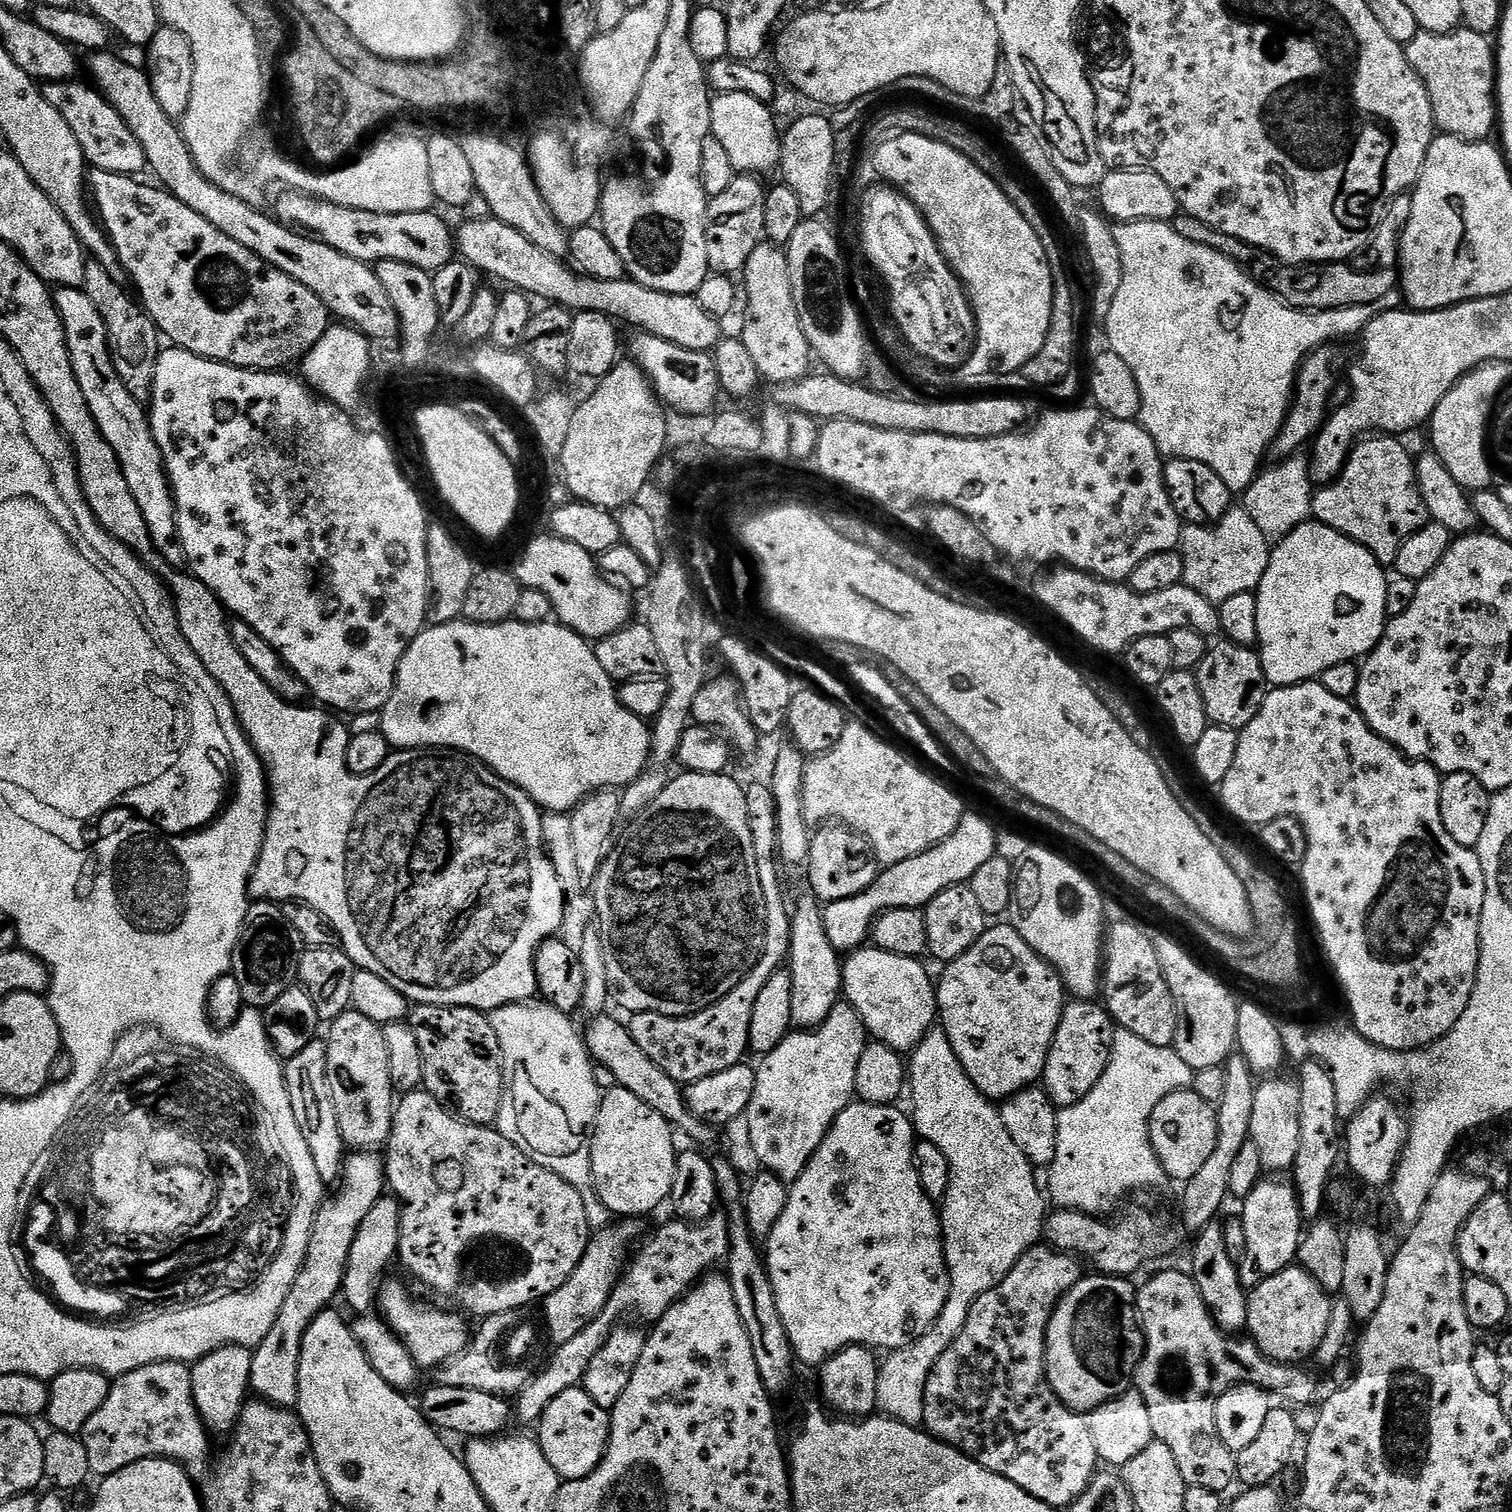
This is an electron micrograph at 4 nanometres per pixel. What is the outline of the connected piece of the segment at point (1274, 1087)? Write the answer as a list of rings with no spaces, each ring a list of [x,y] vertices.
[[[1264,1078],[1256,1085],[1256,1093],[1254,1094],[1254,1111],[1250,1114],[1250,1134],[1248,1139],[1254,1146],[1258,1146],[1258,1155],[1262,1158],[1262,1166],[1265,1173],[1268,1174],[1284,1174],[1294,1166],[1294,1157],[1298,1154],[1298,1142],[1302,1139],[1302,1126],[1298,1122],[1298,1094],[1300,1093],[1299,1083],[1295,1079],[1292,1080],[1272,1080],[1276,1078]]]

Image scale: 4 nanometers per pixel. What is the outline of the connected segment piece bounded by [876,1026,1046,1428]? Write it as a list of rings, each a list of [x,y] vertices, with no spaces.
[[[933,1027],[910,1053],[906,1088],[910,1096],[912,1092],[910,1119],[917,1137],[938,1146],[950,1162],[950,1186],[938,1208],[944,1231],[948,1297],[942,1314],[938,1314],[934,1326],[922,1338],[905,1348],[889,1351],[885,1360],[883,1357],[876,1406],[888,1419],[920,1428],[926,1410],[926,1382],[938,1358],[962,1334],[962,1326],[970,1318],[970,1306],[986,1290],[994,1290],[1028,1248],[1041,1243],[1046,1196],[1041,1185],[1036,1185],[1034,1165],[1018,1150],[1006,1126],[1002,1126],[999,1107],[970,1082],[943,1028]]]

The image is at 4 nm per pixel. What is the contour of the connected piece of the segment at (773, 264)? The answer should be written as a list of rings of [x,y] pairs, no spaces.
[[[765,242],[754,246],[750,258],[746,258],[746,266],[742,273],[742,296],[748,299],[744,308],[744,333],[742,339],[746,350],[754,357],[761,377],[769,380],[769,385],[793,384],[803,380],[813,371],[814,353],[812,347],[806,342],[806,334],[802,330],[802,322],[798,318],[798,306],[794,306],[794,286],[790,286],[790,262],[788,253],[781,245]]]

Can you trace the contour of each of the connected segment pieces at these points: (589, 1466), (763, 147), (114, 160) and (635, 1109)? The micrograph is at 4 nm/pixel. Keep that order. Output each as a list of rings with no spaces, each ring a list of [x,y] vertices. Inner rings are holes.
[[[580,1386],[567,1388],[565,1392],[558,1394],[558,1398],[554,1398],[554,1402],[550,1402],[550,1406],[546,1406],[546,1410],[538,1422],[538,1429],[540,1428],[538,1439],[542,1446],[542,1454],[546,1454],[546,1462],[550,1462],[550,1466],[554,1466],[561,1481],[581,1480],[599,1466],[608,1445],[608,1431],[611,1425],[609,1409],[598,1406],[598,1402],[594,1402],[594,1398],[590,1398],[590,1394],[586,1394],[583,1387]]]
[[[720,94],[712,102],[711,135],[722,142],[730,162],[740,174],[764,174],[777,167],[780,162],[781,133],[776,132],[776,120],[765,101],[750,94]]]
[[[79,79],[62,81],[50,81],[43,85],[42,91],[46,102],[62,114],[66,126],[74,130],[74,138],[78,138],[78,146],[82,146],[82,154],[85,161],[97,172],[109,172],[119,176],[135,177],[136,172],[145,171],[148,168],[148,159],[138,143],[138,138],[130,134],[130,126],[122,122],[122,114],[106,102],[101,92],[87,83],[79,84]],[[88,87],[88,88],[87,88]]]
[[[618,1086],[601,1095],[598,1118],[592,1131],[590,1162],[598,1198],[613,1217],[648,1218],[655,1208],[660,1208],[663,1204],[665,1207],[669,1203],[678,1155],[678,1147],[672,1141],[672,1135],[674,1129],[666,1122],[666,1118],[662,1118],[658,1110],[650,1110],[650,1106],[646,1106],[646,1102],[641,1102],[636,1095],[630,1094],[630,1090]]]

